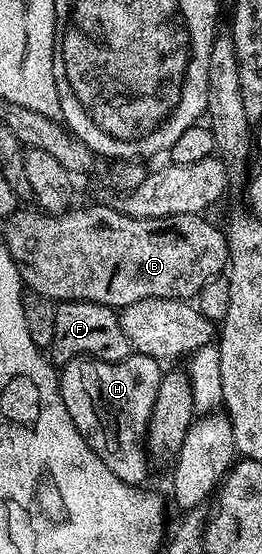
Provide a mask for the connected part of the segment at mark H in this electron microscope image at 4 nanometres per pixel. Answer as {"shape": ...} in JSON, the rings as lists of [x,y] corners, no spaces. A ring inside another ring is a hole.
{"shape":[[[134,352],[120,362],[101,362],[84,356],[64,362],[61,366],[59,391],[65,400],[65,408],[69,408],[69,416],[73,416],[73,424],[77,424],[77,432],[81,432],[89,448],[93,448],[93,452],[101,456],[105,468],[109,468],[109,472],[113,472],[130,486],[146,483],[147,462],[149,463],[147,425],[151,419],[153,404],[157,400],[160,377],[161,363],[158,358]]]}

